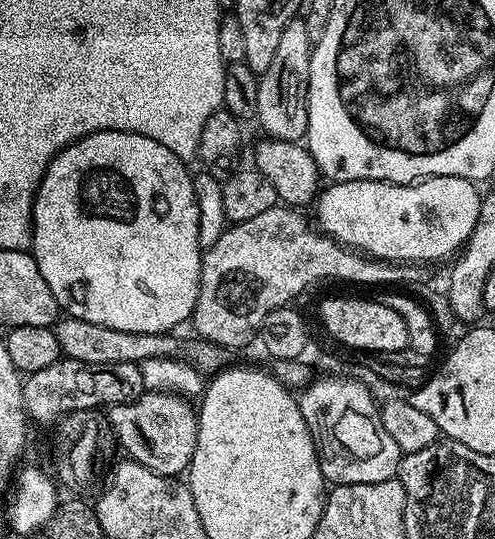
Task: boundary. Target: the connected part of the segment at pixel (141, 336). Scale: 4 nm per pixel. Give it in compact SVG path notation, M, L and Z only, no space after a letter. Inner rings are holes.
M67 315L61 316L54 326L61 354L67 360L82 363L134 363L151 357L180 357L180 341L172 333L139 333L138 331L114 331L114 327L101 327L99 323L86 323Z

